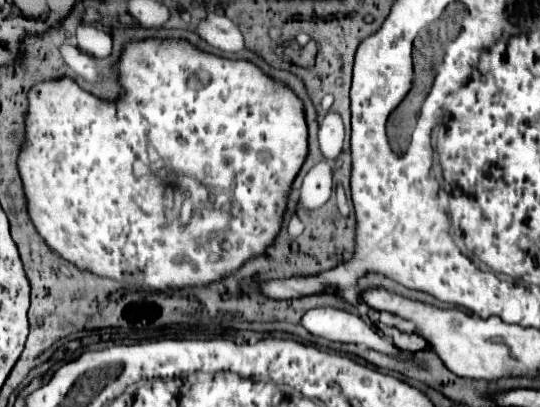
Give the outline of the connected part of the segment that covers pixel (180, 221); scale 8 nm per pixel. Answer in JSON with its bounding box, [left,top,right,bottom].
[17,39,309,291]

